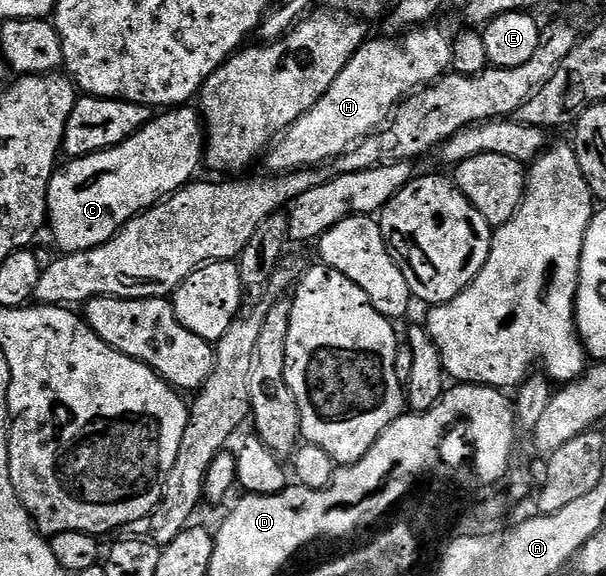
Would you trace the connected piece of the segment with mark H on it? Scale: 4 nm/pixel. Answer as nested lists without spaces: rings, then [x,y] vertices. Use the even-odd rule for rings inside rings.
[[[434,25],[412,29],[397,41],[367,40],[356,56],[348,60],[344,72],[336,76],[332,88],[328,88],[317,104],[300,116],[300,120],[293,122],[286,133],[273,143],[272,149],[265,155],[271,171],[289,172],[331,163],[345,150],[379,129],[403,98],[438,81],[447,73],[451,69],[454,42],[440,27]]]

